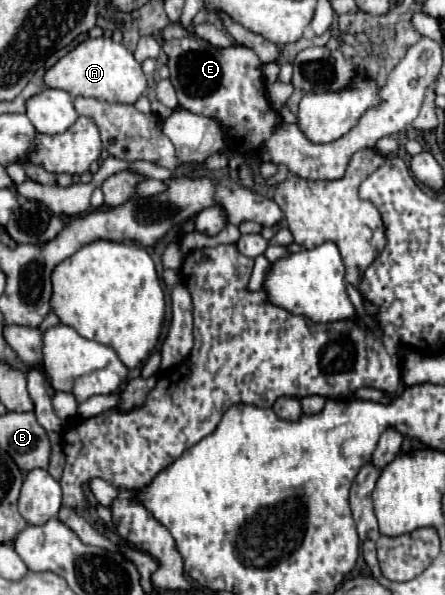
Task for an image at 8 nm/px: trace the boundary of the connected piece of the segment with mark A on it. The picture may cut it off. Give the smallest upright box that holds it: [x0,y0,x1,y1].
[45,38,147,104]

